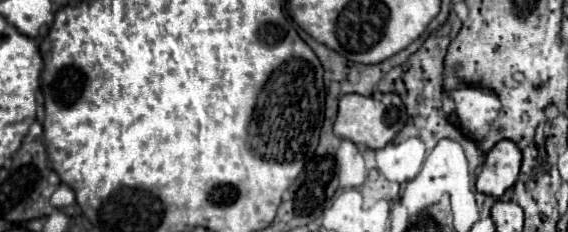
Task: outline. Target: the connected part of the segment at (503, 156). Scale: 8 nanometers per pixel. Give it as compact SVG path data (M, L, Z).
M511 140L497 142L487 154L485 164L477 176L477 192L499 198L505 190L509 190L521 166L521 150Z

